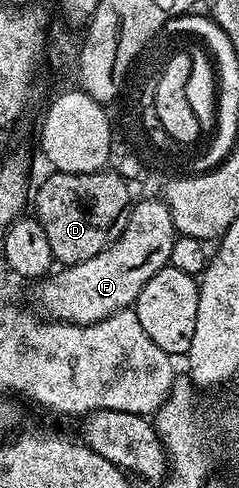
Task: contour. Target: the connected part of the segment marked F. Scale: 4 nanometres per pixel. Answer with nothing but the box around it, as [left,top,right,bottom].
[38,199,175,324]

